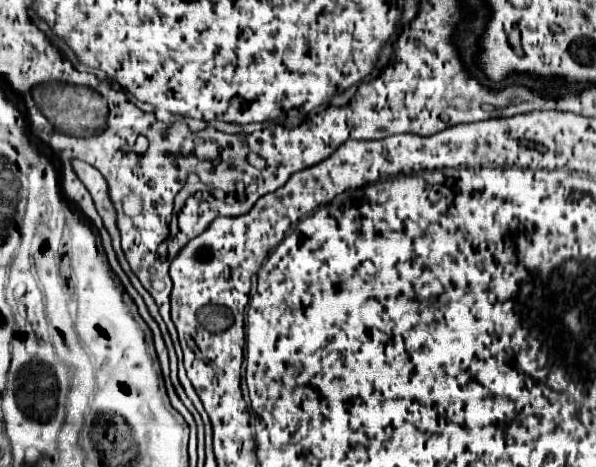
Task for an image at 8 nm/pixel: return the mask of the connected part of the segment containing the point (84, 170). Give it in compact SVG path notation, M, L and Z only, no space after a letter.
M72 160L72 168L74 168L76 176L80 178L80 182L86 186L86 190L90 192L90 196L94 200L94 206L96 206L102 222L104 222L104 228L108 230L108 234L112 238L114 252L116 252L118 260L122 262L124 254L122 254L122 248L120 248L120 232L116 228L114 206L110 204L110 198L106 194L106 180L102 178L102 174L94 166L90 166L90 164L82 162L82 160Z

